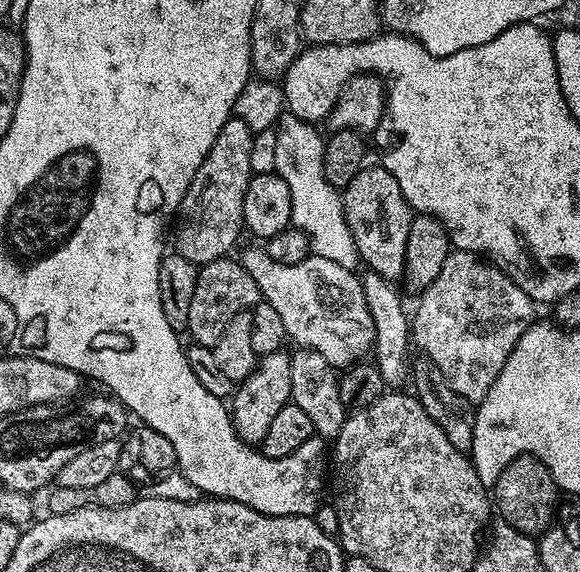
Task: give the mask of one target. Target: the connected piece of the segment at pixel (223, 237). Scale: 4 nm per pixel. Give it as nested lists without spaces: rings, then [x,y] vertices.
[[[232,118],[224,122],[208,158],[204,158],[200,170],[196,170],[196,178],[192,178],[192,186],[188,186],[178,207],[173,251],[196,266],[229,257],[238,235],[243,235],[244,194],[252,175],[250,151],[254,134],[243,120]]]

